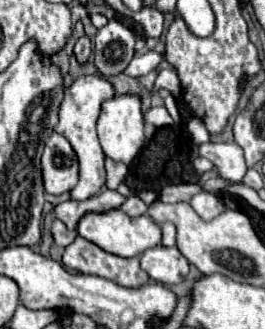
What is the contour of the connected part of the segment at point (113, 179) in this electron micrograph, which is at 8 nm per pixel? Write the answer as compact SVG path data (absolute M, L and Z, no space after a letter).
M106 157L104 161L106 167L106 187L108 189L118 189L118 185L124 181L128 167L124 163L114 163L110 157Z

